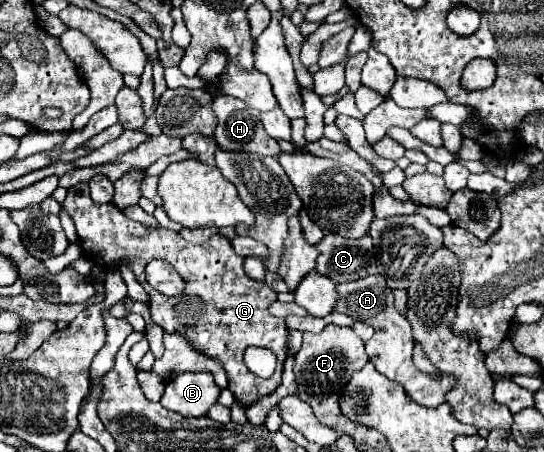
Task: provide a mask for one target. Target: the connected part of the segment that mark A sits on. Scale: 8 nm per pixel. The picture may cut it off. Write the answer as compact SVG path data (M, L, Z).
M369 275L351 283L339 283L337 285L339 291L339 303L337 303L337 311L351 315L355 321L363 321L369 323L375 329L375 335L365 343L365 351L369 355L369 359L373 361L373 365L377 367L377 371L385 377L389 377L391 381L397 381L405 387L407 395L411 395L411 399L415 399L421 405L443 405L445 395L457 385L457 379L453 375L431 375L425 371L419 371L413 361L411 361L411 353L413 353L413 337L411 337L411 327L409 321L393 307L393 291L387 287L387 281L381 275Z

